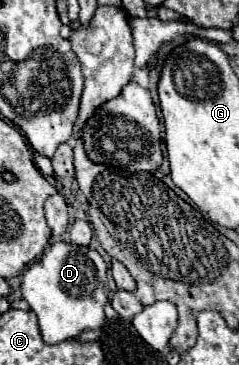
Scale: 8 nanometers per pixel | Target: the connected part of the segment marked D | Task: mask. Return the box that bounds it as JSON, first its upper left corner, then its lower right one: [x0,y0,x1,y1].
[22,242,108,344]

